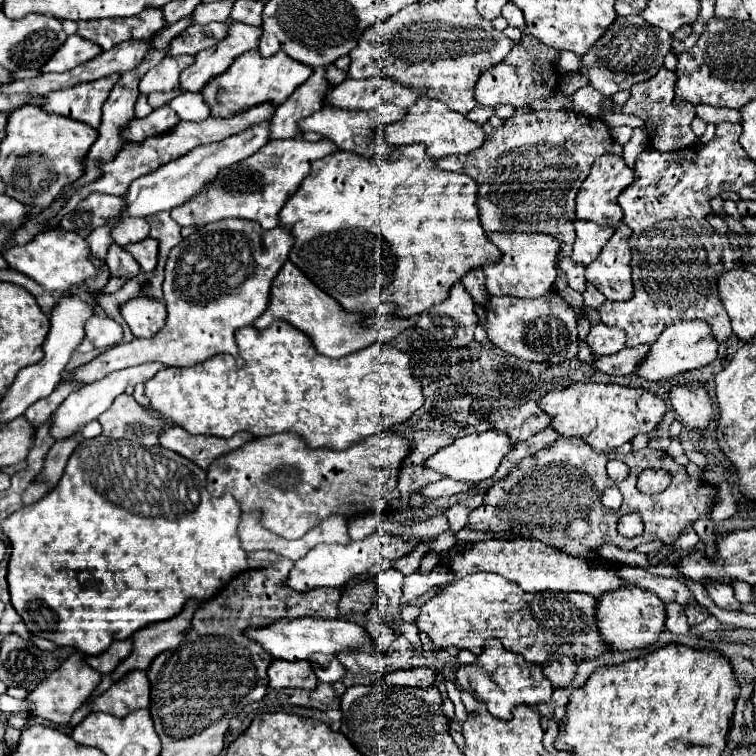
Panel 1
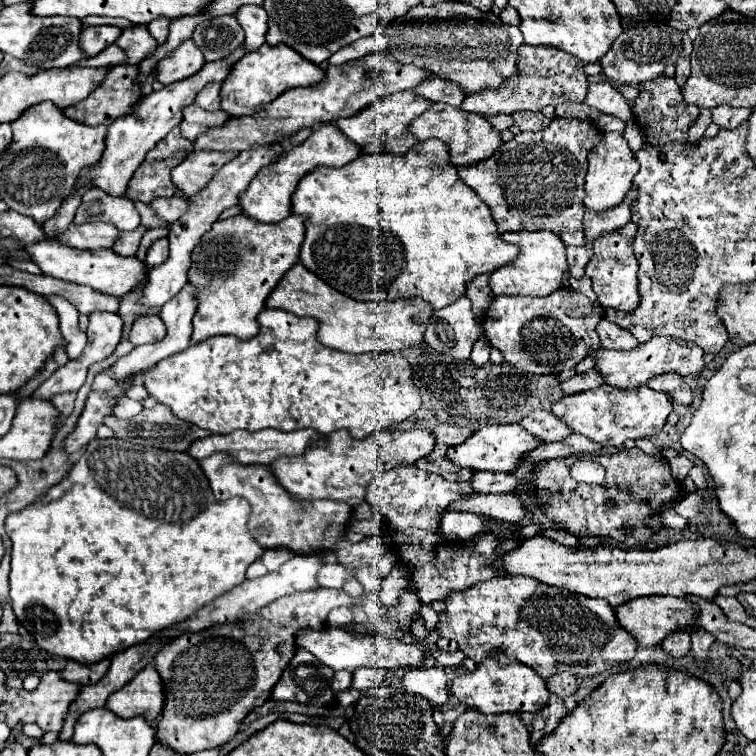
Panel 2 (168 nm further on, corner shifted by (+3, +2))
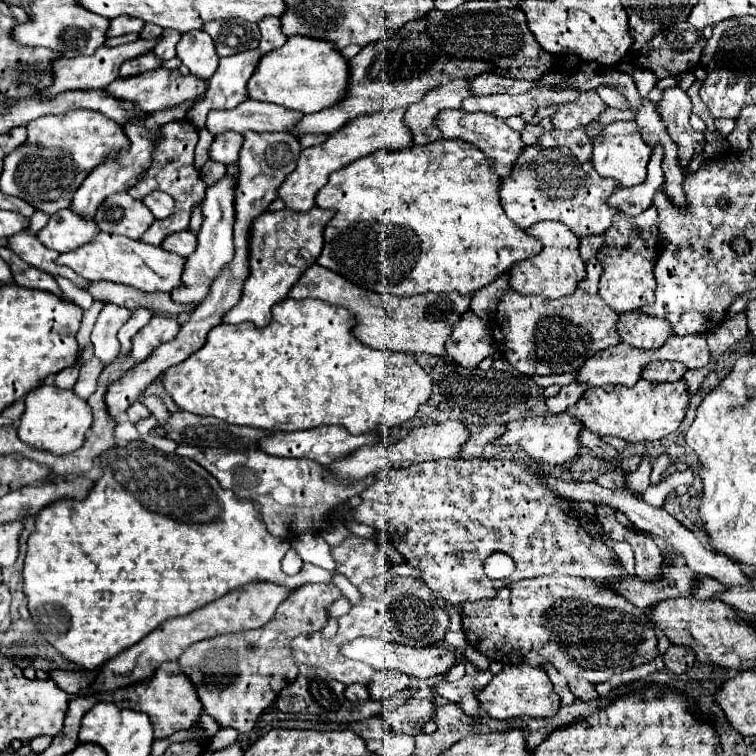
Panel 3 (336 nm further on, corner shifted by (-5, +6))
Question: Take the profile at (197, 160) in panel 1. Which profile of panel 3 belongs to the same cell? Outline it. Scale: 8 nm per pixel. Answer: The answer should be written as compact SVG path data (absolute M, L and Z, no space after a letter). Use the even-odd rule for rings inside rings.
M224 132L218 134L214 144L210 146L210 158L222 164L235 164L238 162L238 152L242 146L244 138L238 132Z

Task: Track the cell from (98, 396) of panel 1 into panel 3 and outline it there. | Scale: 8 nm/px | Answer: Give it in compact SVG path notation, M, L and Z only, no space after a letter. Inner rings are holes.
M224 174L216 184L208 186L206 198L202 202L202 228L198 232L198 248L194 254L188 256L186 262L186 272L182 276L182 282L186 284L184 288L178 288L172 292L174 300L180 304L190 304L196 302L200 304L208 292L214 276L232 260L234 256L234 244L232 244L232 228L234 228L234 188L236 188L236 178L230 174Z

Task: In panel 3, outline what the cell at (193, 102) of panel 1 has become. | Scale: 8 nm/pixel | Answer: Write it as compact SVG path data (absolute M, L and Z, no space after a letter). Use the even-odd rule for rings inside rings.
M246 50L228 58L222 58L222 64L218 66L218 72L208 80L208 92L206 98L188 113L187 120L190 121L197 129L203 129L208 112L214 108L236 108L248 98L248 80L252 78L258 62L262 58L260 50Z

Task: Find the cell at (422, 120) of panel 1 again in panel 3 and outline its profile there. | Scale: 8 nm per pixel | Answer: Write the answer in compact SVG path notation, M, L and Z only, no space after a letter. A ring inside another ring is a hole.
M444 110L438 118L438 128L442 130L444 138L458 138L458 140L466 140L478 148L482 148L482 152L486 152L486 156L490 156L490 160L494 160L494 170L502 176L508 178L512 172L514 162L518 160L520 152L526 148L526 144L520 138L520 132L512 130L504 120L498 120L496 116L490 116L486 112L464 112L464 110Z

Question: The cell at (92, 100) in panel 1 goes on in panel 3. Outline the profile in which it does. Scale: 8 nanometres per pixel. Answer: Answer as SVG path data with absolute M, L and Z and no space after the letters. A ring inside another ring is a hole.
M160 66L154 72L144 72L142 76L132 76L130 80L118 78L114 80L114 84L110 84L110 88L106 88L106 92L110 92L112 96L118 96L120 100L134 102L144 112L158 112L164 108L174 108L182 102L192 102L202 98L206 94L206 88L208 88L208 80L202 80L200 76L194 76L194 74L182 76L180 70L168 70Z

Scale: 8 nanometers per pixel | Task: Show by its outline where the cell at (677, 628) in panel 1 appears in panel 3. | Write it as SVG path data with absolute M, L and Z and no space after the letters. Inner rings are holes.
M670 646L664 652L664 666L672 672L672 674L684 674L688 668L692 668L696 662L694 652L690 652L690 648L686 646Z

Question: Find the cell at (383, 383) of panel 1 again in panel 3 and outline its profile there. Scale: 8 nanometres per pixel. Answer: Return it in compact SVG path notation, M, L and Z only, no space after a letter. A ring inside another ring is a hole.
M286 298L278 304L274 304L272 322L264 328L256 328L252 322L242 322L242 324L236 324L236 326L230 326L230 324L214 326L208 332L206 344L198 352L194 352L190 358L186 358L184 362L180 362L174 368L168 368L164 372L164 388L172 396L172 400L186 412L192 412L192 414L198 414L198 416L214 416L214 418L226 420L228 424L270 428L274 432L294 432L294 430L318 428L318 426L324 426L324 424L342 424L354 434L366 434L370 430L376 430L378 426L382 426L382 428L400 426L418 412L420 404L424 404L430 398L430 388L432 388L430 376L422 370L422 366L416 362L416 358L412 354L392 352L392 350L384 350L384 348L376 350L372 346L362 344L360 340L354 338L354 328L356 328L356 318L352 316L350 310L346 310L342 306L332 306L332 304L322 302L322 300L292 300L292 298Z

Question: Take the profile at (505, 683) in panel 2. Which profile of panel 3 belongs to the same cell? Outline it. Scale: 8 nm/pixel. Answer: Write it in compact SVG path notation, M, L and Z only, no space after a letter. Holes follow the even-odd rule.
M516 664L506 666L500 674L496 674L490 684L486 686L486 692L478 692L478 700L482 710L498 720L518 718L518 716L532 716L532 718L552 718L558 714L560 698L552 688L552 682L542 668L534 668L530 664Z

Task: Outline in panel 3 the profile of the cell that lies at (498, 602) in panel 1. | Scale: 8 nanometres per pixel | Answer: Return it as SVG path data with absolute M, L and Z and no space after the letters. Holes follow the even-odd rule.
M566 574L518 580L512 586L498 590L498 596L494 600L465 602L462 604L461 616L468 644L488 658L502 664L526 662L542 666L546 662L552 662L562 676L586 678L592 684L606 682L610 676L642 666L660 654L654 626L650 624L644 610L636 608L630 600L618 596L602 584L590 584L590 580L578 580Z

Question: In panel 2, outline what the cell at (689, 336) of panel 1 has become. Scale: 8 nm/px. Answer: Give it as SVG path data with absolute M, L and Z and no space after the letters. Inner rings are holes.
M654 336L652 340L638 344L632 350L600 350L596 358L596 368L602 372L606 384L616 388L636 388L646 384L650 378L674 372L680 376L688 374L700 374L704 368L704 350L696 344L682 342L672 336Z

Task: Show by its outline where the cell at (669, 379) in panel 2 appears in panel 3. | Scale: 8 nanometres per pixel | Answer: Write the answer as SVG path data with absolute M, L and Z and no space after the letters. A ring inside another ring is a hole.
M650 362L642 368L642 378L650 382L674 382L680 380L686 366L680 362Z

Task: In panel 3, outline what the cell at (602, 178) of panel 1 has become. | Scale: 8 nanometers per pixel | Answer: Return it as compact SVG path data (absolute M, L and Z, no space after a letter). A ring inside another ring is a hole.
M618 120L600 132L600 136L594 142L594 152L592 152L592 164L596 172L604 178L616 178L620 182L620 188L636 186L644 182L646 178L646 164L650 160L652 148L646 144L646 140L640 134L640 128L636 126L634 120Z

